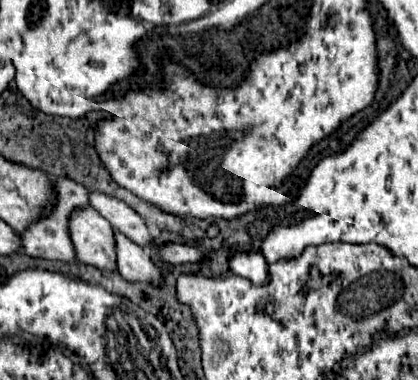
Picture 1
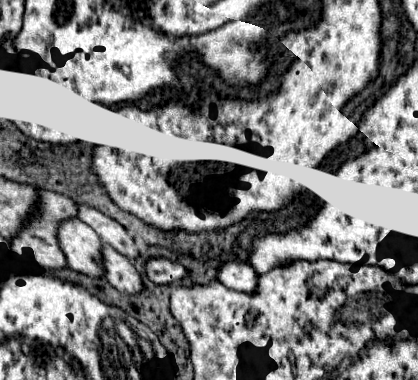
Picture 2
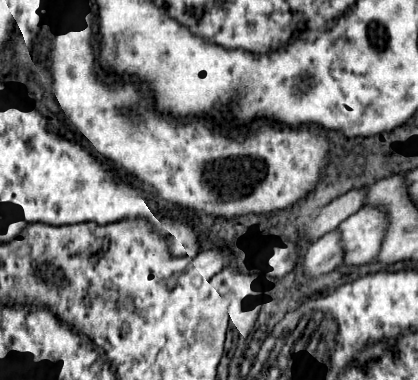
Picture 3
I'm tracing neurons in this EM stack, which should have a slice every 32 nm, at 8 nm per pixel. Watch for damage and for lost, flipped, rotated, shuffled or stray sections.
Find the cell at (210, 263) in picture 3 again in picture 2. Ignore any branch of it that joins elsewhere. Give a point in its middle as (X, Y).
(237, 276)

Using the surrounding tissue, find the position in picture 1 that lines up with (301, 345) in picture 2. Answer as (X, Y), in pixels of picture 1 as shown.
(306, 333)

